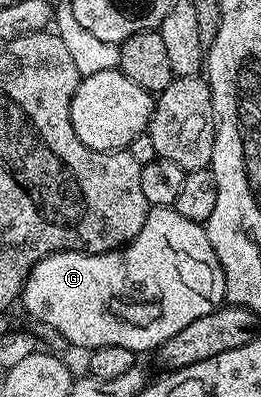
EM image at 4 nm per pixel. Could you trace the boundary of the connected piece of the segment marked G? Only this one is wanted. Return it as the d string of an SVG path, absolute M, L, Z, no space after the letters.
M172 207L151 208L144 226L140 226L140 234L125 248L100 254L57 252L38 260L28 274L20 304L26 307L30 318L56 326L75 349L122 346L142 354L149 348L157 350L172 334L180 334L184 326L196 322L196 318L204 318L204 314L223 307L225 300L224 270L216 258L216 250L212 250L212 242L208 242L205 227L184 218Z

